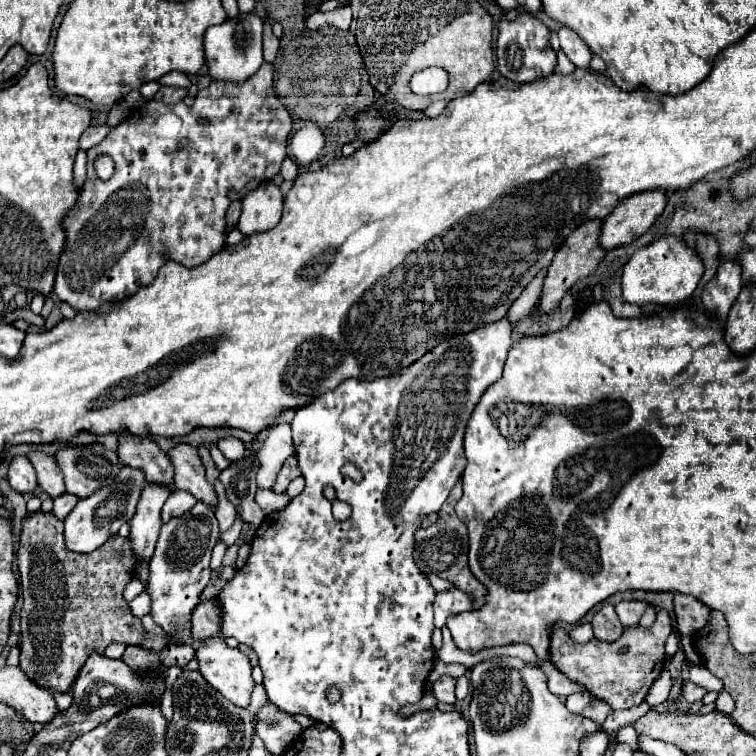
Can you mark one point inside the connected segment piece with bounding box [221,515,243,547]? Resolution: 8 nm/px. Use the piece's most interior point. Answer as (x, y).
(232, 535)

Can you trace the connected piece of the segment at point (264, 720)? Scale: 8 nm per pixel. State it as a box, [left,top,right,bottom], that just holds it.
[253,701,301,755]

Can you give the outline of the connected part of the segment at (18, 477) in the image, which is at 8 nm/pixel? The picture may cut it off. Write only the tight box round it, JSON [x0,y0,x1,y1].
[9,457,37,493]

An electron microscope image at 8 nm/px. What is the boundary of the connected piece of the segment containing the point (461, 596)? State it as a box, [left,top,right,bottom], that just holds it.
[433,587,473,629]

